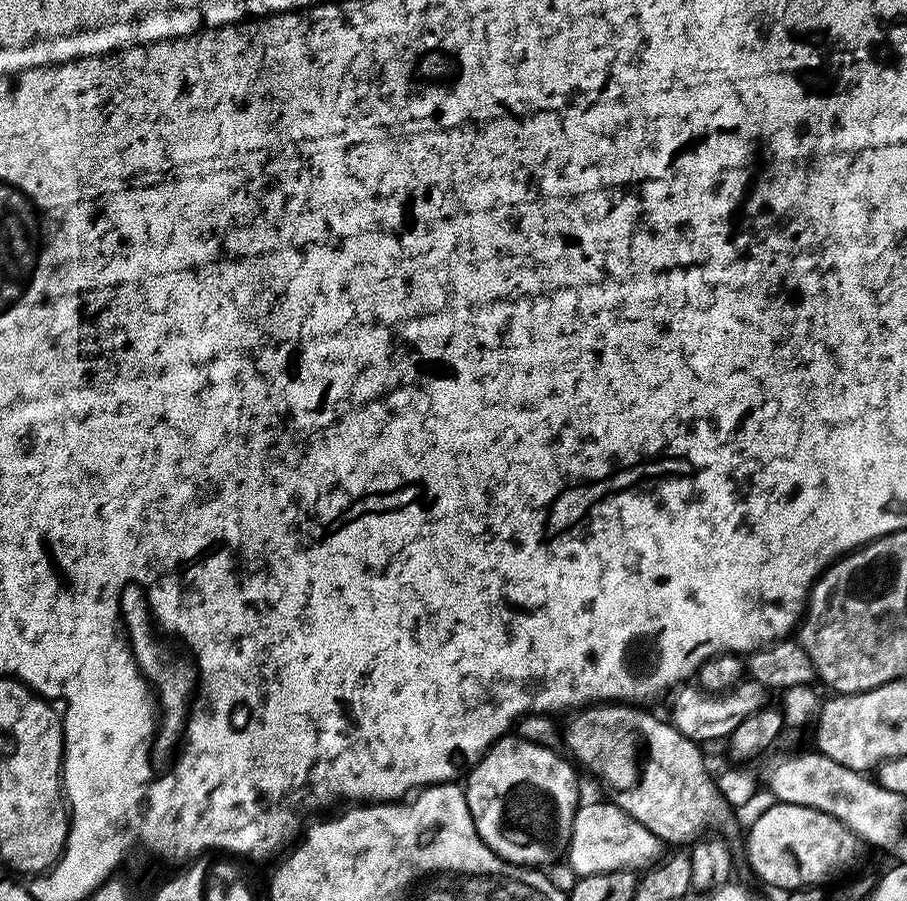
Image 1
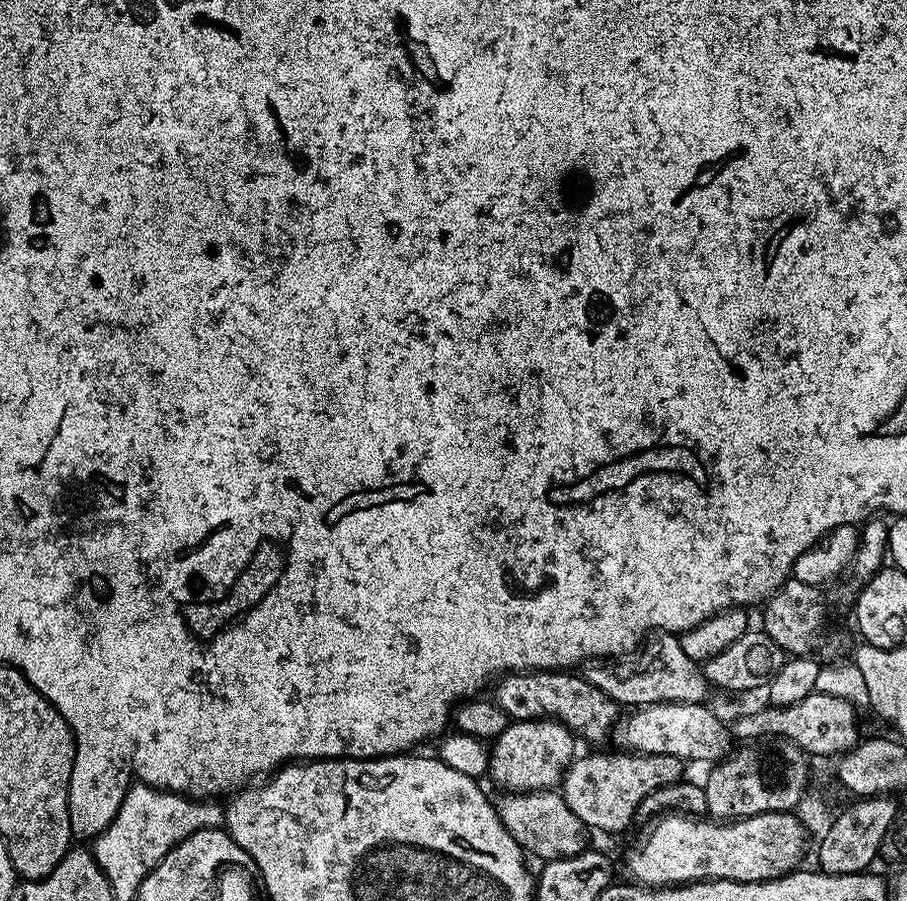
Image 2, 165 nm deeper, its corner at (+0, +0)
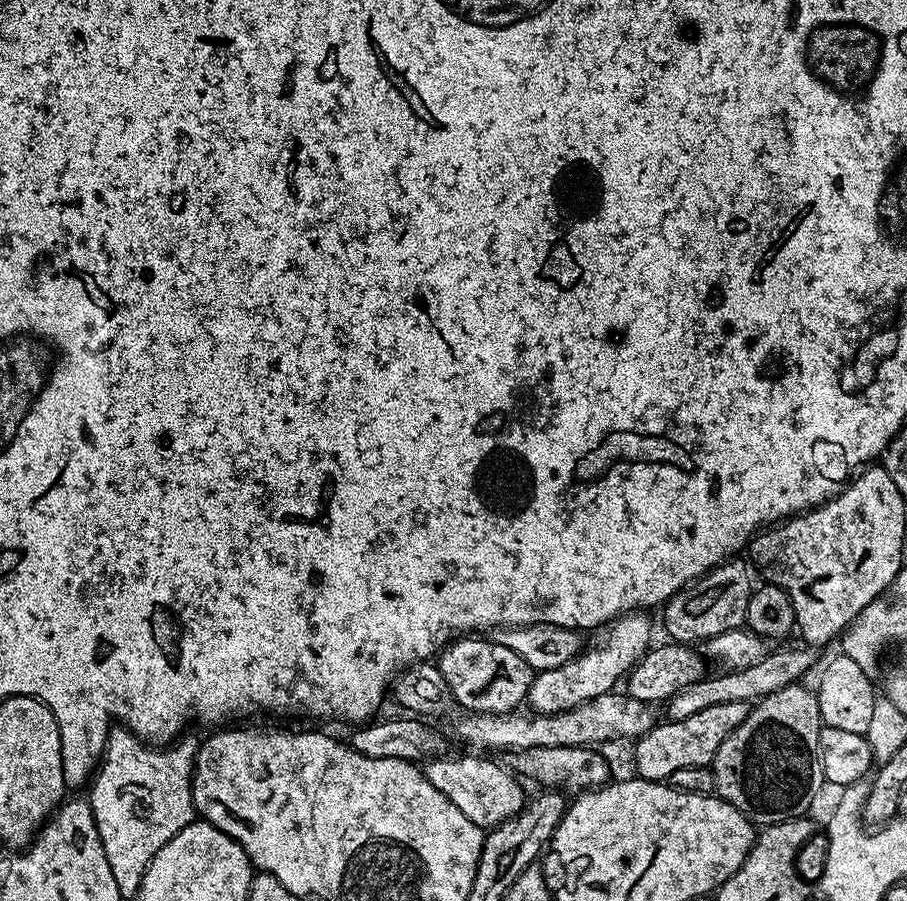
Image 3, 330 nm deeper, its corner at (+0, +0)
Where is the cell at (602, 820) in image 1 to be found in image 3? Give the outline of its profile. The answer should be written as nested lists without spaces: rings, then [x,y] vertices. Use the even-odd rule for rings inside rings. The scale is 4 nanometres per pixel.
[[[445,754],[439,758],[429,759],[423,765],[422,771],[424,777],[430,782],[430,786],[434,786],[434,790],[442,790],[442,794],[446,794],[446,798],[450,798],[450,802],[454,802],[454,806],[458,806],[458,810],[462,810],[462,814],[466,814],[466,818],[470,818],[470,822],[474,822],[482,829],[491,830],[506,822],[508,819],[514,819],[523,811],[526,803],[526,795],[524,796],[524,788],[519,779],[508,768],[496,765],[492,760],[483,760],[483,755],[472,754],[476,756],[452,756]]]

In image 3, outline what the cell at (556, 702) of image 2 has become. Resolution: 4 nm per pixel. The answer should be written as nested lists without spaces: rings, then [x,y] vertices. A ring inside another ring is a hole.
[[[457,638],[452,641],[450,644],[445,644],[443,648],[440,649],[438,653],[438,667],[442,678],[446,680],[446,686],[450,686],[450,694],[452,695],[453,701],[457,705],[460,704],[464,707],[463,711],[468,714],[475,714],[481,712],[482,714],[494,714],[495,716],[506,716],[517,711],[516,708],[519,704],[523,705],[528,698],[528,691],[532,685],[532,678],[534,675],[534,669],[532,669],[529,664],[522,662],[522,658],[518,658],[518,654],[514,654],[514,650],[509,650],[507,646],[498,646],[491,640],[491,638]]]

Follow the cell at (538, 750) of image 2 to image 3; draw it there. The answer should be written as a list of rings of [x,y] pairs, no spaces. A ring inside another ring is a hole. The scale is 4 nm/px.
[[[639,611],[620,617],[605,631],[609,632],[605,634],[601,644],[596,644],[593,648],[585,647],[581,655],[554,670],[536,672],[528,691],[527,707],[532,707],[529,709],[533,713],[553,716],[613,691],[617,687],[616,683],[619,680],[621,683],[627,677],[653,643],[652,624],[644,616],[647,615]]]

